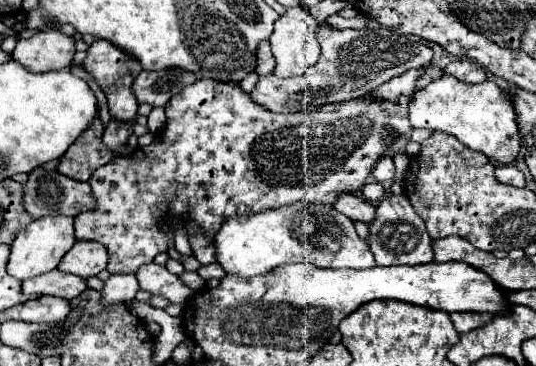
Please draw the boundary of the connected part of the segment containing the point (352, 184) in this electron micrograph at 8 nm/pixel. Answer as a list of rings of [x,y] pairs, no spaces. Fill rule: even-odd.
[[[427,66],[403,72],[359,100],[323,104],[291,114],[277,114],[253,102],[239,84],[219,84],[211,78],[199,78],[179,94],[171,96],[165,104],[167,124],[153,144],[137,148],[127,156],[117,156],[113,162],[95,170],[89,180],[95,208],[75,218],[75,238],[101,242],[109,250],[111,274],[133,274],[139,266],[153,262],[157,254],[163,254],[173,246],[177,220],[185,226],[185,232],[187,226],[195,222],[205,238],[213,242],[221,224],[235,216],[241,204],[253,214],[289,206],[299,200],[335,206],[339,196],[357,194],[365,186],[365,178],[373,170],[373,164],[389,150],[387,144],[383,144],[383,124],[391,124],[399,136],[411,130],[409,102],[415,92],[415,82],[425,70]],[[375,94],[381,98],[379,102],[375,100]],[[159,218],[167,224],[167,230],[161,230]]]

